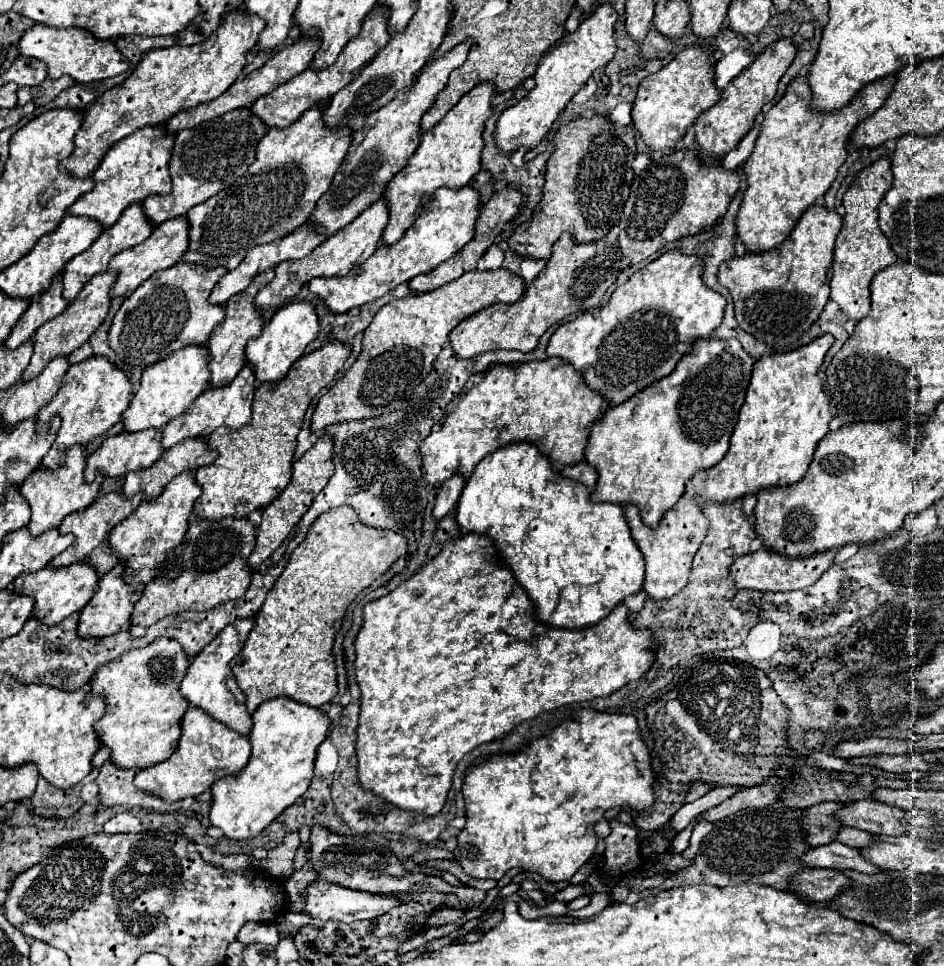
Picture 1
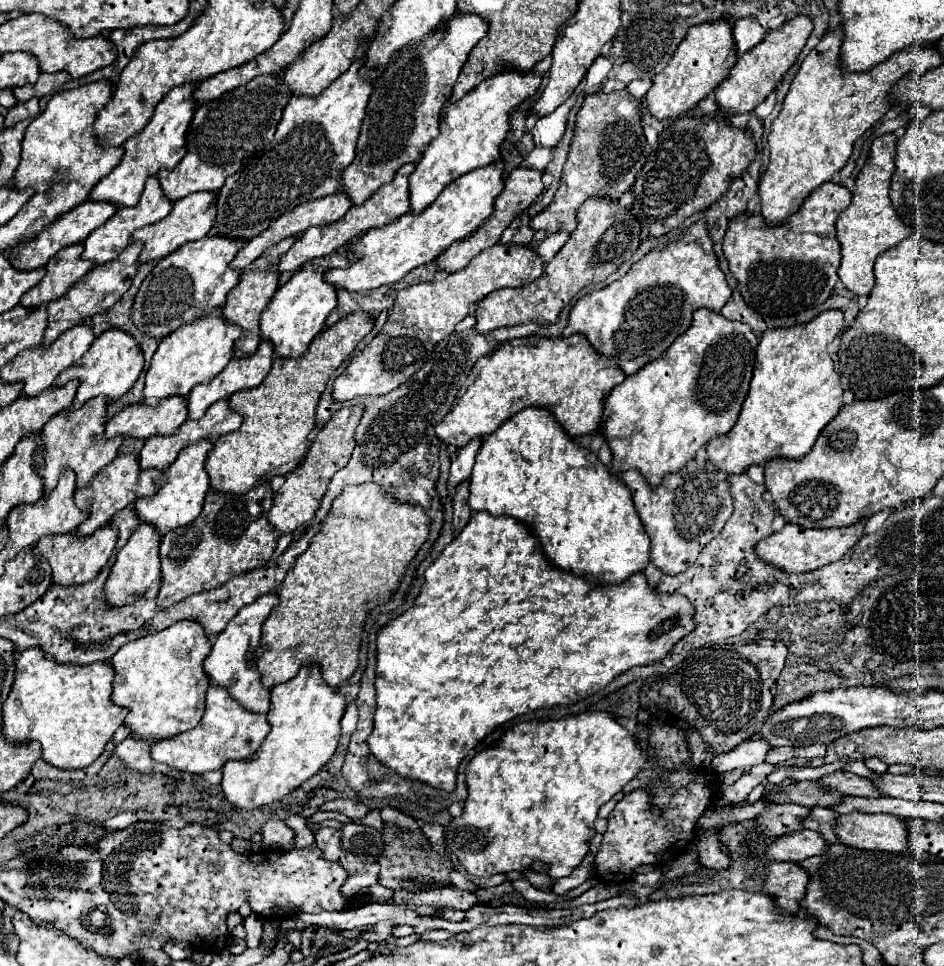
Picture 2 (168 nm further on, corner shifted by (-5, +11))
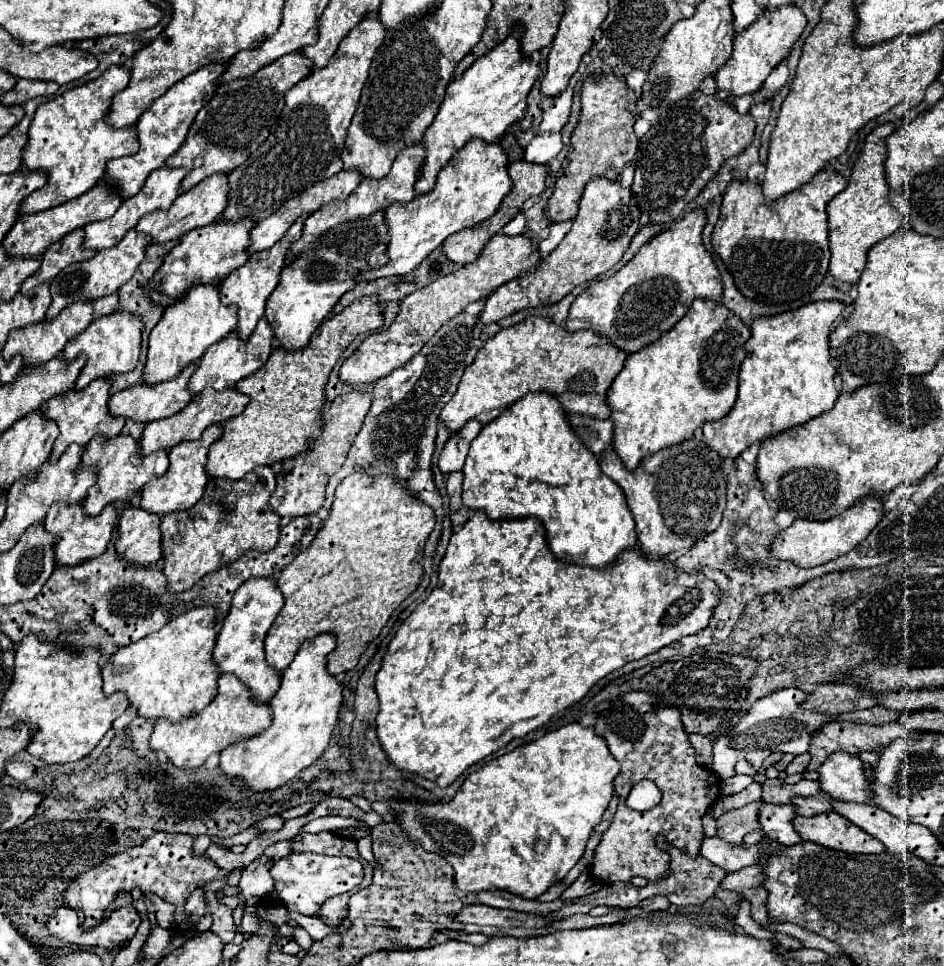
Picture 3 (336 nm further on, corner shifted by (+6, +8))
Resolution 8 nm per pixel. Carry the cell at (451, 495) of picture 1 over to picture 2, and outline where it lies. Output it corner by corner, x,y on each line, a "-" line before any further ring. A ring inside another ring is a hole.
482,436
470,440
470,444
466,444
466,448
458,448
458,450
452,454
452,466
450,466
448,486
458,486
460,482
464,482
464,480
472,474
474,456
478,454
480,444
482,444

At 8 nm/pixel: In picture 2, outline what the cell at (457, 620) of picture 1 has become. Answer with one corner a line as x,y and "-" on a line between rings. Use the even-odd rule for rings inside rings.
478,512
472,516
468,526
444,548
440,558
426,570
426,584
424,584
420,596
416,598
414,606
410,610
406,610
402,616
394,618
378,634
378,640
376,640
376,644
378,644
378,670
376,670
378,710
374,716
374,730
368,738
370,750
384,766
392,768
400,776
422,780
422,782
430,784
432,788
438,788
444,792
454,792
456,790
456,772
458,772
460,762
468,756
470,750
474,750
498,726
502,726
522,714
534,712
534,710
554,708
554,706
566,708
570,704
576,704
576,702
584,700
586,696
602,690
608,682
612,682
616,676
624,674
626,670
662,660
680,638
684,638
686,634
690,634
696,628
694,612
696,612
694,606
684,596
680,596
680,594
666,596
666,594
656,592
648,584
644,572
636,572
634,576
626,578
622,584
616,584
616,586
590,584
586,578
574,576
570,572
562,572
546,560
542,546
538,544
538,538
534,536
532,528
528,528
526,524
522,524
514,518
506,518
506,516
494,518
488,512

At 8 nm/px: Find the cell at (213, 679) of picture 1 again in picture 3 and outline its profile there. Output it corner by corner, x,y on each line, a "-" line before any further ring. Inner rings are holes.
273,579
245,581
233,597
231,611
221,625
221,631
217,635
215,649
213,649
213,661
219,669
219,673
235,675
251,691
253,701
259,705
269,703
271,697
279,689
281,675
267,665
265,651
263,651
263,639
265,639
265,633
269,631
271,623
275,621
277,613
281,611
281,607
283,607
283,595
277,589

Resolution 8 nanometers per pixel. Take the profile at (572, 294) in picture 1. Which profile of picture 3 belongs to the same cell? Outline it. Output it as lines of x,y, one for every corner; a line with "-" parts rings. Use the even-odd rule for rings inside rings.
595,177
593,181
587,183
579,203
579,213
573,219
573,227
559,243
559,247
551,251
547,257
543,257
535,271
497,287
487,297
479,313
479,321
489,325
523,309
557,303
567,293
571,293
573,287
593,281
595,277
607,273
623,257
631,237
637,231
639,231
639,209
635,207
631,189
623,189
619,181

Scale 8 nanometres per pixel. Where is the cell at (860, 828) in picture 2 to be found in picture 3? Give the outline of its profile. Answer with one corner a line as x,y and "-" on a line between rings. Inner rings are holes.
821,813
815,817
795,817
795,831
803,841
815,841
823,847
845,851
845,853
883,853
885,847
879,839
853,825
843,815

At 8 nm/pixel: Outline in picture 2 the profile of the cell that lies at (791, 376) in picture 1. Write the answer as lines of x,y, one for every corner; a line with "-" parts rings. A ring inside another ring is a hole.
826,310
806,324
766,330
756,348
754,376
740,418
732,432
708,444
710,462
728,476
746,472
752,464
772,458
802,458
814,446
820,430
842,408
840,374
828,354
828,344
842,332
842,310

